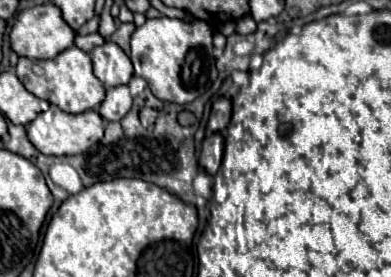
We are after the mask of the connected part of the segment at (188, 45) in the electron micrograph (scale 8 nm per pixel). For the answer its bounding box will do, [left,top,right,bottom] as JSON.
[131,19,217,103]

